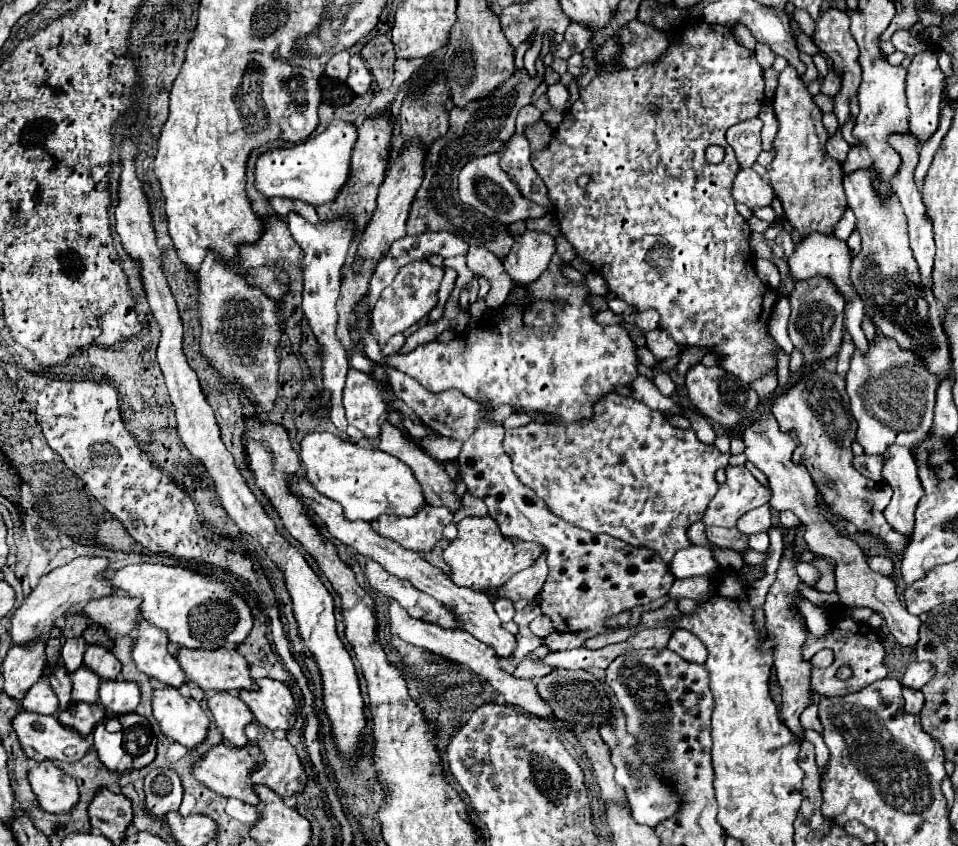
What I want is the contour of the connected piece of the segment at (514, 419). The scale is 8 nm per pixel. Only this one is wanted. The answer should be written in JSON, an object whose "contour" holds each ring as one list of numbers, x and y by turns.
{"contour":[[513,414,503,422,503,426,505,429,512,429,527,425,531,421,531,417,527,414]]}

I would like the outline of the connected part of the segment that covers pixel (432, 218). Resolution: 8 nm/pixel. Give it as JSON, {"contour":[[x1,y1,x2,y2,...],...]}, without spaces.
{"contour":[[527,71,515,73,515,89,497,89,495,95,473,101,465,109,453,107,449,113,449,131,445,137,437,139,433,147,429,147,425,155,425,173,423,183,413,199,409,219,407,219,407,235,421,235,425,231,449,231,465,239,469,245,481,245,489,249,497,259,505,259,505,253,509,253,513,245,513,237,507,235,507,225,485,217,483,213,475,213,469,205,463,205,457,197,457,175,461,167,471,159,479,155,487,155,493,151,499,151,499,147,509,141,509,137,515,133,515,117,523,105,531,103,531,93,537,85,541,85,543,79,539,75,531,77]]}

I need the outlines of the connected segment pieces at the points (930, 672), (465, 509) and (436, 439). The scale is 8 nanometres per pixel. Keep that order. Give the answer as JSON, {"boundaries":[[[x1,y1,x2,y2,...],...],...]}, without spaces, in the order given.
{"boundaries":[[[915,661,915,663,911,663,907,667,905,677,903,677,901,683,907,689,921,689,933,675,935,675,935,669,933,669,931,663,919,663,919,661]],[[465,493,463,497,461,497,461,509,455,513,455,523,459,523,463,517,469,517,469,515,477,515,477,517,481,517,481,515,485,515,487,513,487,507,485,507,485,503,481,501,481,499,475,499,475,497,471,497,469,493]],[[431,432,426,436,426,443,422,444,422,448,433,459,457,462,462,444,462,441]]]}

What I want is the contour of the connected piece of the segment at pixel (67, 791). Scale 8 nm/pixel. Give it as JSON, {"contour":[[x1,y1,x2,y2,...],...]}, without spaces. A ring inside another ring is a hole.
{"contour":[[41,761,29,771,31,789,39,805,49,813,67,813,79,799,77,783,53,761]]}

